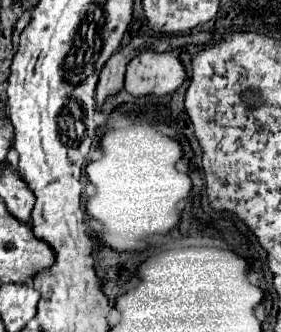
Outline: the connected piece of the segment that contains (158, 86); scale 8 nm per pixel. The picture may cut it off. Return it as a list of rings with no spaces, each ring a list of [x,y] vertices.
[[[143,52],[127,66],[125,90],[133,96],[169,94],[175,92],[187,78],[181,58],[171,52]]]

